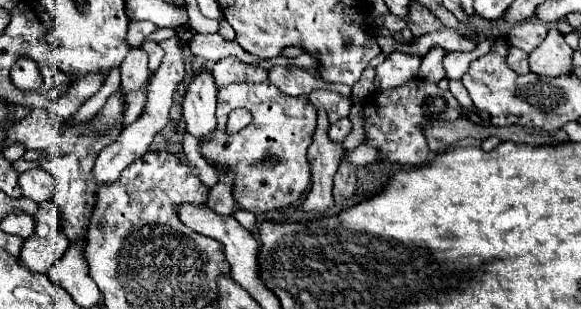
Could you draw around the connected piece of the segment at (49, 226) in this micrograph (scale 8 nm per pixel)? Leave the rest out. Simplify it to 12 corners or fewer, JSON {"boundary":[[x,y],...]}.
{"boundary":[[39,205],[37,229],[23,243],[17,261],[35,273],[47,273],[67,251],[59,231],[59,207]]}

